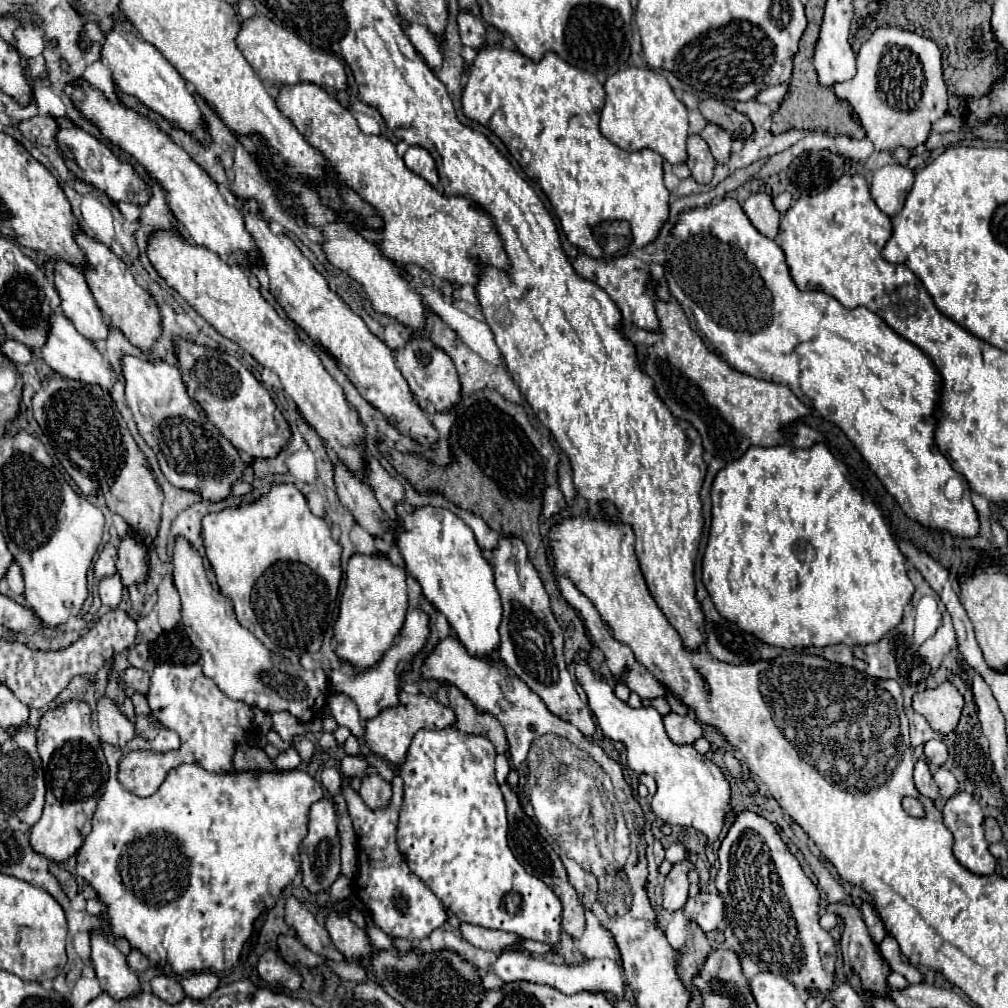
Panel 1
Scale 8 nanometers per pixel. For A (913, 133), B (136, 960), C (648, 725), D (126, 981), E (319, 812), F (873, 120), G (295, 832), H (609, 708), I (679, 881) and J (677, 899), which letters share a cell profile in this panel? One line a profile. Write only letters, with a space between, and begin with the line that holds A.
A F
B
C H
D
E
G
I J

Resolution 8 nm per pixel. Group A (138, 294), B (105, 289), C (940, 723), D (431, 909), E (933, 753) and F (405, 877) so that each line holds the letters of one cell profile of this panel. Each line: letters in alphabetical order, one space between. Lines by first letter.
A B
C
D F
E

